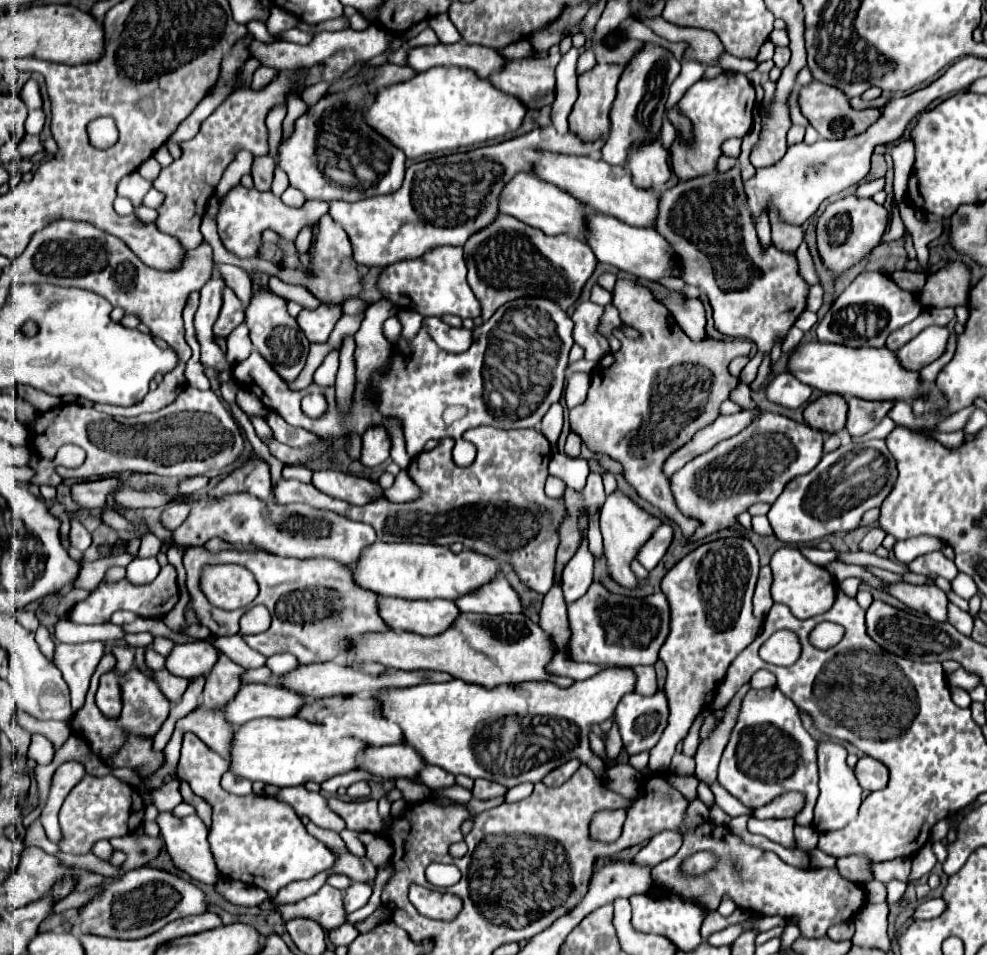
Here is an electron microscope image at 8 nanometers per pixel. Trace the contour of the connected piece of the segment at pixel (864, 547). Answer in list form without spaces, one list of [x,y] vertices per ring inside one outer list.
[[[880,527],[870,529],[870,531],[866,533],[866,537],[858,543],[858,549],[860,549],[860,551],[874,553],[874,551],[880,547],[880,543],[882,543],[882,539],[884,539],[884,537],[886,537],[886,533],[884,533]]]

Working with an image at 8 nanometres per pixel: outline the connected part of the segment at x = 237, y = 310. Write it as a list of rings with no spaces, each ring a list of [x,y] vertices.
[[[230,287],[224,289],[224,305],[218,315],[218,321],[214,323],[214,335],[216,337],[228,337],[234,327],[238,327],[244,321],[244,307],[240,299],[234,295]]]

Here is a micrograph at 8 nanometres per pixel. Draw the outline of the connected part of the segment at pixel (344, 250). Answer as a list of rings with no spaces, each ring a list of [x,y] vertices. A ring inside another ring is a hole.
[[[322,215],[322,219],[318,221],[318,227],[320,227],[320,233],[314,239],[312,247],[308,249],[308,255],[314,263],[312,275],[308,275],[306,271],[298,271],[298,269],[284,269],[284,271],[278,273],[278,277],[286,283],[306,287],[322,303],[344,303],[344,299],[350,297],[350,295],[358,297],[358,293],[360,293],[360,273],[356,271],[356,263],[352,259],[352,245],[348,241],[346,231],[330,215]]]

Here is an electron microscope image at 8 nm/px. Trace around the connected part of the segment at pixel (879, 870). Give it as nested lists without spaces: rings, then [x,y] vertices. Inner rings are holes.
[[[910,857],[884,861],[884,863],[870,863],[868,871],[872,873],[872,879],[882,881],[882,883],[888,883],[890,879],[900,879],[906,883],[910,875]]]

